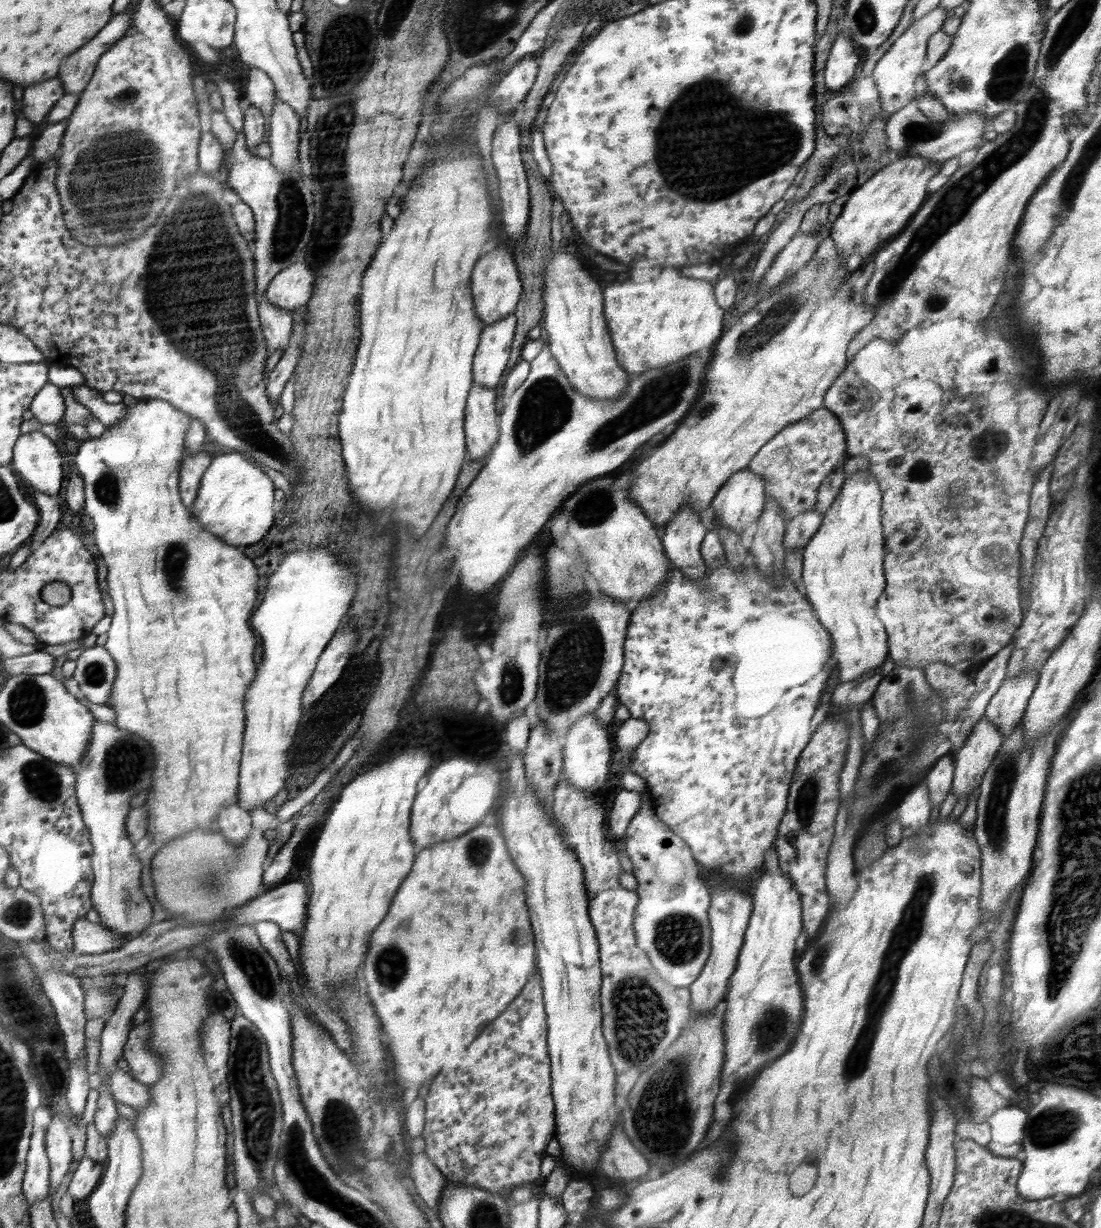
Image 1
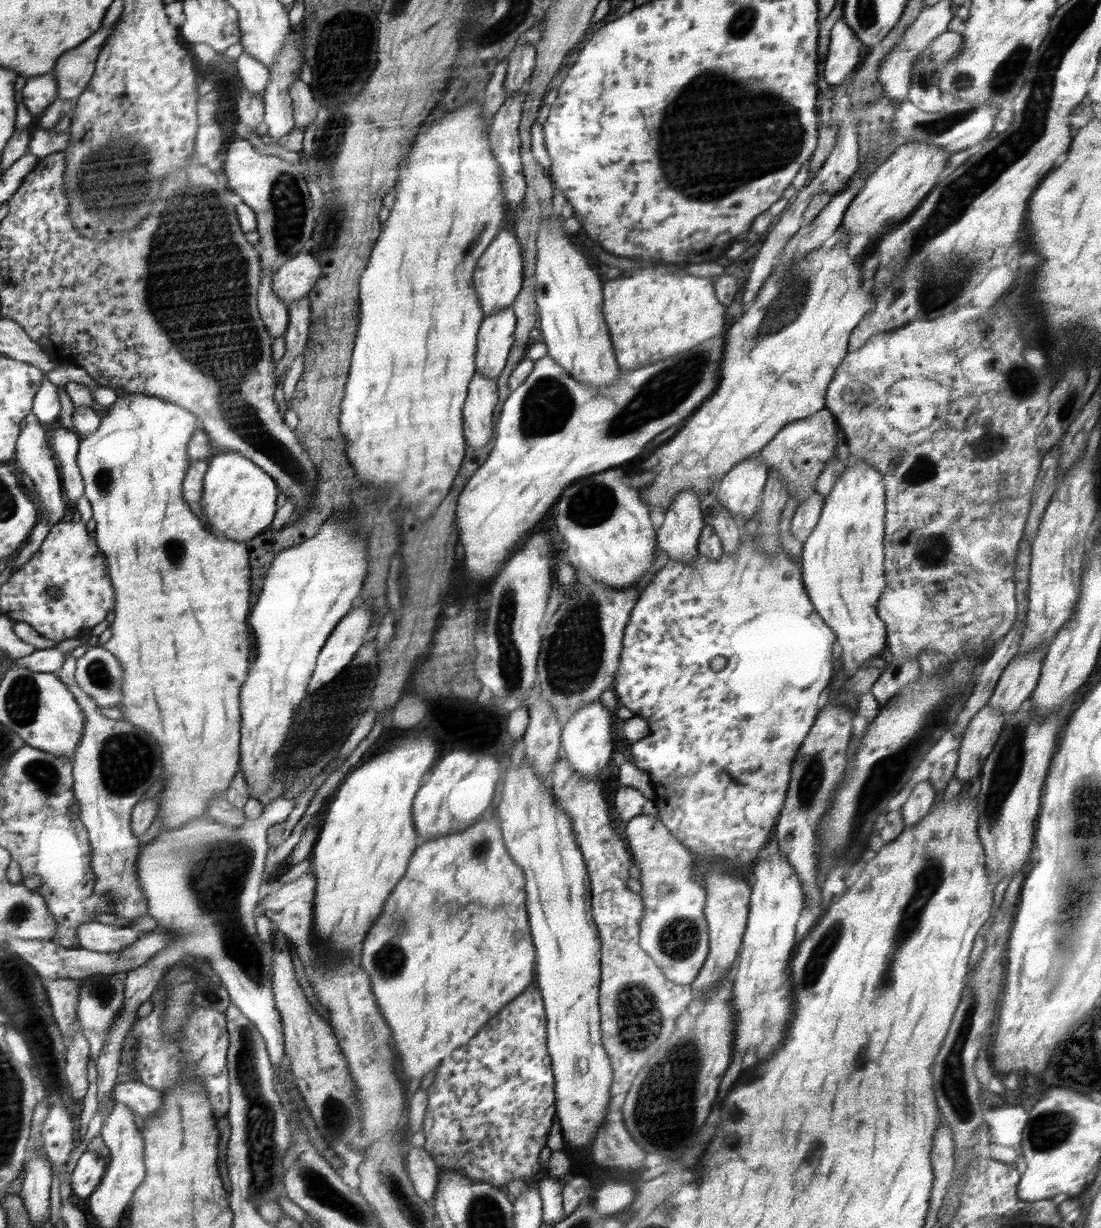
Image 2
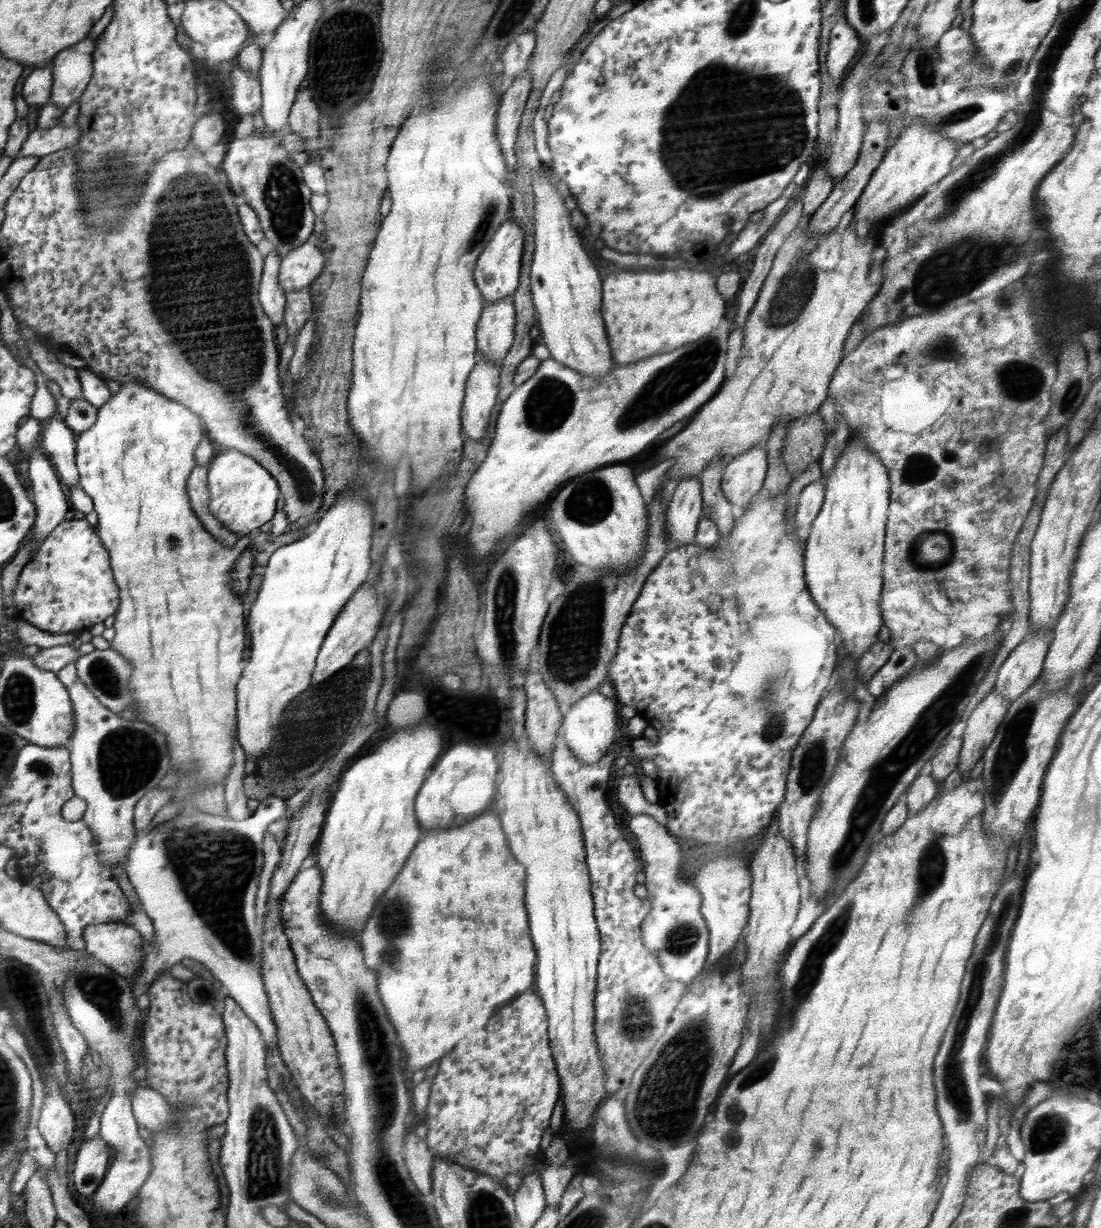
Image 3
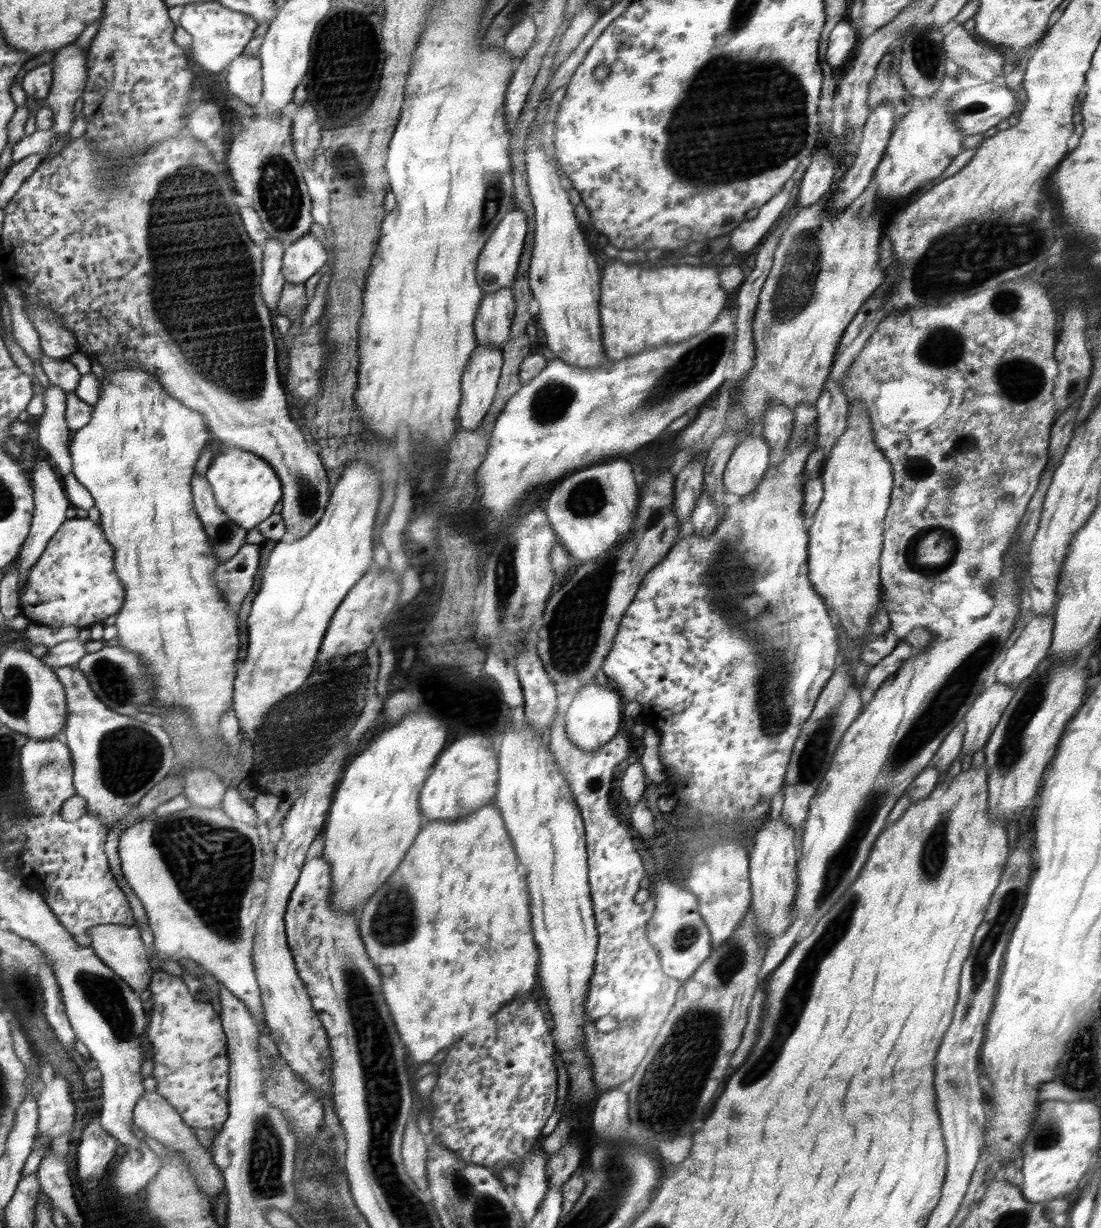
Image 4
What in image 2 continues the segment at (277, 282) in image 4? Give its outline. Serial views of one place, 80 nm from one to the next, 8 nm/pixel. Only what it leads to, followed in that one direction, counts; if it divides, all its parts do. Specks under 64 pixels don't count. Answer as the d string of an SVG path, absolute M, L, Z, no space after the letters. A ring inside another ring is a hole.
M276 270L263 274L258 292L258 309L268 334L272 338L284 336L289 323L288 304L273 292L272 284Z

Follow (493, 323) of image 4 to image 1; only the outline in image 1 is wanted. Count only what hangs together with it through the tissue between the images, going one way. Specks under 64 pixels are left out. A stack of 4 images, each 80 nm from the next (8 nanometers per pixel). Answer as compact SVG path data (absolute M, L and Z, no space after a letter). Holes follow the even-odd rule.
M514 313L483 327L479 350L475 354L475 381L498 389L510 363L518 319Z

